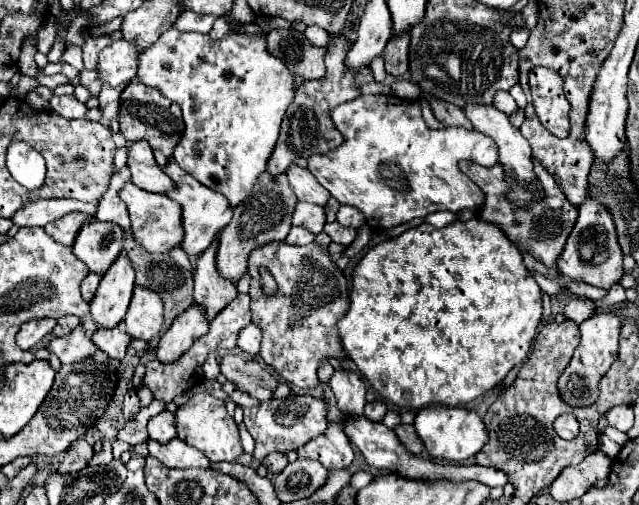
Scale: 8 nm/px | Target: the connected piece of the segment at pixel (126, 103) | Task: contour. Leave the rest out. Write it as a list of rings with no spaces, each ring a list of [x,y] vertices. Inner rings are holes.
[[[132,80],[122,92],[118,122],[120,122],[120,132],[124,134],[124,138],[128,142],[146,140],[152,146],[154,158],[160,168],[164,168],[164,164],[172,158],[172,150],[182,136],[182,112],[178,108],[178,104],[166,100],[158,92],[158,88],[146,86],[138,80]]]

